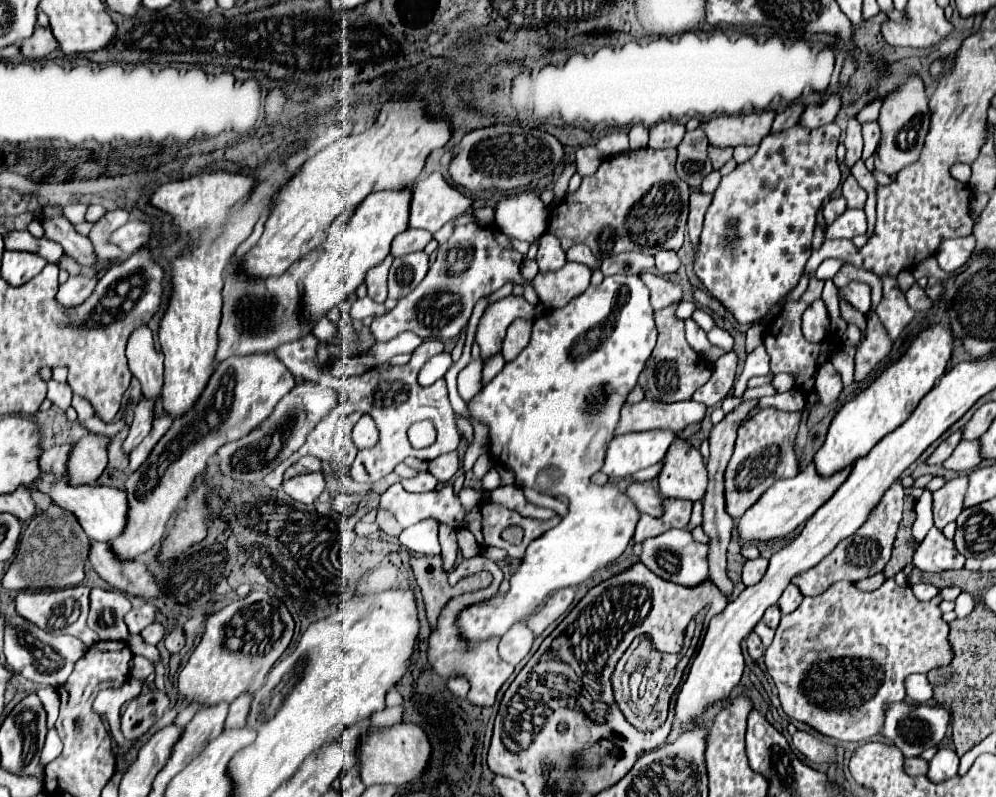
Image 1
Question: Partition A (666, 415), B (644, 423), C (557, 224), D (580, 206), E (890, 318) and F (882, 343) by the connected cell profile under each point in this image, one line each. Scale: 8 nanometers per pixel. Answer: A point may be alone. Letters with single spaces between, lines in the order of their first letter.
A B
C D
E
F

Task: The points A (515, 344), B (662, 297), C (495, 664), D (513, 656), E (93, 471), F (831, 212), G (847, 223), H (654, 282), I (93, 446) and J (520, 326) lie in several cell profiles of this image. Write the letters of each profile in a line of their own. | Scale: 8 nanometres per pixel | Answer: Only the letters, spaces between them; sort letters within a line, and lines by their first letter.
A J
B H
C
D
E I
F
G

